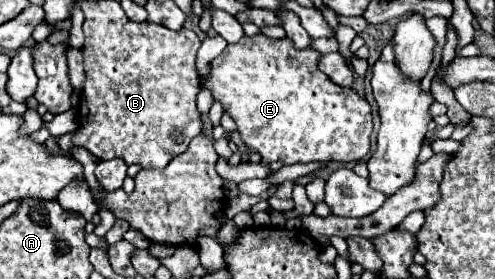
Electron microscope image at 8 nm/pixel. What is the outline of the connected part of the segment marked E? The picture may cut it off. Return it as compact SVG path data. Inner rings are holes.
M262 33L254 37L242 37L238 43L228 45L220 57L212 61L212 75L204 81L204 87L212 89L214 99L224 105L224 111L232 115L242 135L242 141L262 155L262 165L268 165L276 173L284 165L310 163L310 161L360 161L370 151L372 133L372 109L364 97L354 89L334 85L318 69L318 53L314 49L298 51L290 39L270 39Z

